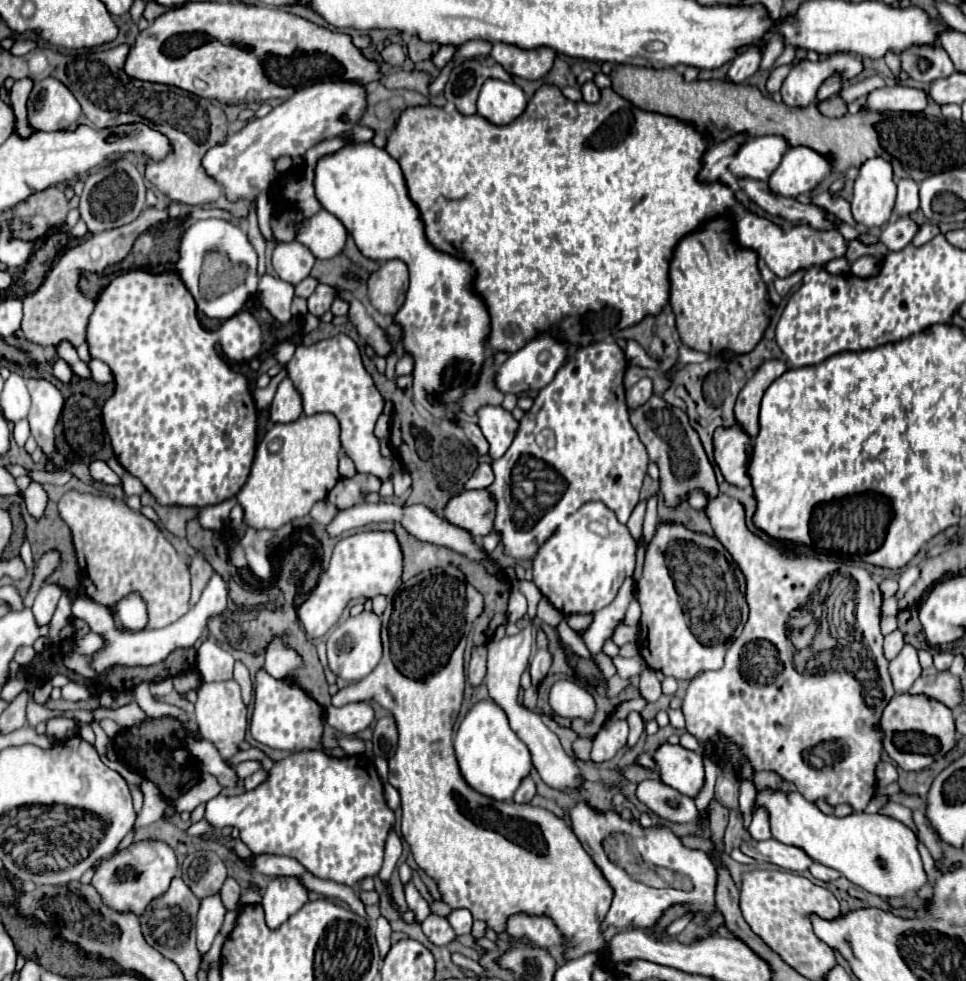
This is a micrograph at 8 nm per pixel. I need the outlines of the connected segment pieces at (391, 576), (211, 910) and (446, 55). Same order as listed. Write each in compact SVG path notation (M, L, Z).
M364 531L340 539L334 547L330 567L320 575L310 597L298 607L298 619L304 625L306 635L312 639L326 635L352 599L372 599L376 595L394 593L400 575L402 551L392 531Z
M212 895L202 899L200 911L198 911L198 921L196 921L196 947L200 953L206 953L216 937L216 933L222 927L226 909L220 901L220 895Z
M440 47L440 51L434 55L434 63L438 67L444 67L456 55L456 51L458 51L458 47Z

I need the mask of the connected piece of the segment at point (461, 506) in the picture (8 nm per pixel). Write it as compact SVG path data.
M486 489L462 491L446 503L444 519L474 537L484 537L492 531L494 499Z

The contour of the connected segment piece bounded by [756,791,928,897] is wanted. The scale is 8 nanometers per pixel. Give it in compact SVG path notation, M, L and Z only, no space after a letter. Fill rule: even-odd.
M762 791L756 795L756 805L764 805L770 815L770 827L772 837L784 845L800 847L812 861L836 869L842 877L846 877L850 883L862 887L868 893L874 893L878 897L904 897L906 893L918 893L926 883L928 875L922 867L922 859L918 853L918 837L916 833L900 823L894 817L880 815L880 813L850 813L846 817L836 817L822 813L814 803L806 801L798 791L784 795L782 791Z

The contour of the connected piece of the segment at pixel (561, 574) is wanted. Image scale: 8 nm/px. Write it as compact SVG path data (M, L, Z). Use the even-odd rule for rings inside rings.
M590 501L570 515L532 561L536 587L562 613L596 613L610 605L622 581L634 573L634 565L636 543L628 527L598 501Z

